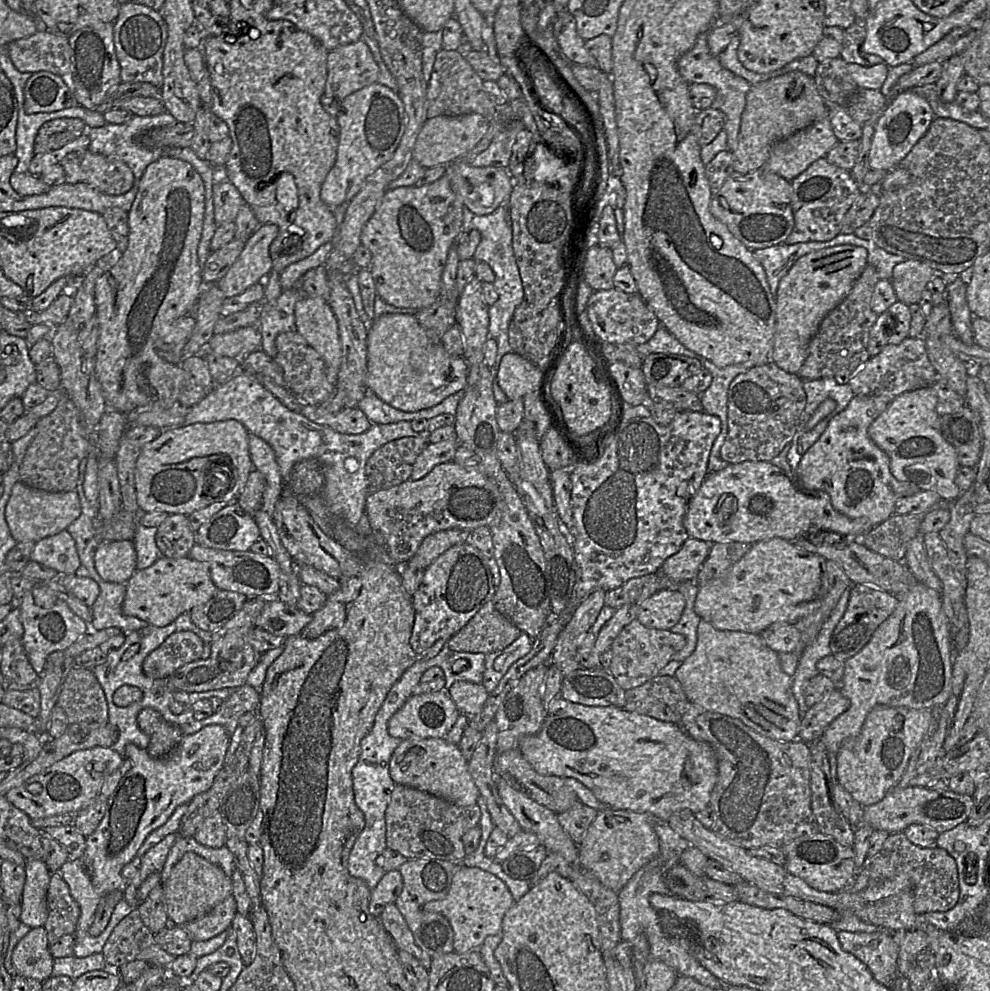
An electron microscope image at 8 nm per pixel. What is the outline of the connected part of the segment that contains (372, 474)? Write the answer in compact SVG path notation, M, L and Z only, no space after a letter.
M404 437L377 449L365 466L371 487L386 489L408 481L417 457L430 444L428 437Z

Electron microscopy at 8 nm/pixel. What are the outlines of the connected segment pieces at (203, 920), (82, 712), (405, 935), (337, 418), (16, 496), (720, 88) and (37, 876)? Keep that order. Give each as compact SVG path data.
M229 895L206 915L181 926L192 941L206 941L230 929L236 913L235 898Z
M72 668L57 699L69 725L80 722L108 722L108 702L91 669Z
M394 904L386 905L378 918L397 949L412 955L422 967L428 970L432 958L417 946L412 932L397 907Z
M305 404L300 413L316 424L342 434L362 434L372 425L367 416L357 407L337 413L326 413L318 409L317 405Z
M21 480L13 485L4 513L9 530L17 543L35 543L67 530L81 514L82 507L76 491L48 492L30 487Z
M707 32L700 33L693 47L677 60L677 67L687 83L705 83L715 88L716 96L711 107L720 110L725 115L724 130L727 135L727 150L733 153L737 147L741 116L751 84L722 66L719 57L710 52L707 37Z
M28 860L25 864L25 884L19 905L19 921L31 928L41 927L48 916L47 890L52 872L45 862Z

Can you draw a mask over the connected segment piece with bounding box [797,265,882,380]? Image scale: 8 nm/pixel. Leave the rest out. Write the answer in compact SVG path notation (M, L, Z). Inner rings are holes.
M866 266L848 296L823 318L809 343L807 357L797 373L803 380L834 378L841 370L858 370L858 367L850 367L850 361L856 354L867 352L869 333L879 316L871 308L871 298L880 280L882 279L876 268Z

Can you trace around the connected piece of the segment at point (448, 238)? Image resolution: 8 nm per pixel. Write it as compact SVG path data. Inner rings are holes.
M446 175L429 185L385 192L360 235L372 255L368 270L379 298L397 308L420 311L438 300L449 251L462 233L463 208Z

